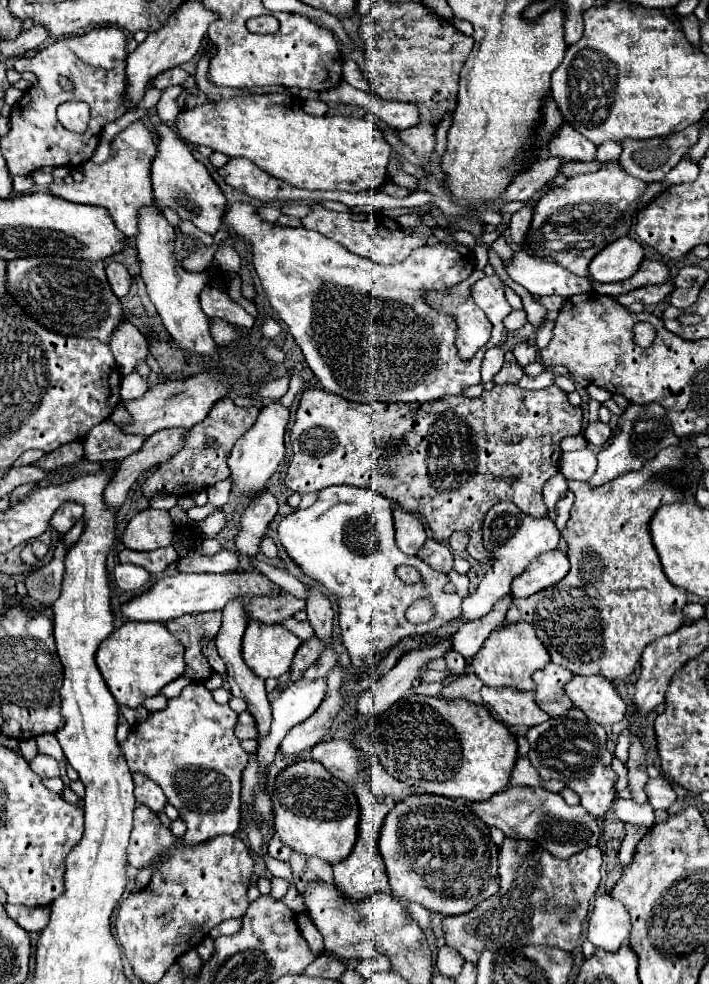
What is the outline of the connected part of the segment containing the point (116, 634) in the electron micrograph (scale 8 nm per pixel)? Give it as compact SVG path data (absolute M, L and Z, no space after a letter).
M125 622L101 642L95 660L117 704L129 708L137 708L145 698L157 696L165 684L185 672L183 644L161 622Z

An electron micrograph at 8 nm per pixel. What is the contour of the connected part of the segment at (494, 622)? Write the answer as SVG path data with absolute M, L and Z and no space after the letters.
M507 594L499 602L495 602L493 610L487 616L483 616L483 620L463 624L463 628L459 628L455 634L453 650L465 658L473 658L479 652L479 648L483 646L483 642L491 636L491 632L495 632L497 626L505 622L505 614L507 614L511 602L513 602L513 596Z

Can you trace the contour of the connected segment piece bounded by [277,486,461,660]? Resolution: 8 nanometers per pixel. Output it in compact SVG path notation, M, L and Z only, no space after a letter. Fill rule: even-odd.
M354 486L327 487L319 492L313 506L285 516L277 530L281 544L303 572L339 598L341 638L351 660L383 654L395 642L417 634L427 636L459 616L461 598L443 592L443 586L449 582L447 574L397 548L389 500L378 492ZM399 566L417 568L421 582L405 584L395 574ZM421 598L431 600L435 618L425 624L411 624L405 612Z

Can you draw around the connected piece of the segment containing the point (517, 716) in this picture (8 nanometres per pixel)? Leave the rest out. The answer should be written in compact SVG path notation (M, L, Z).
M483 686L481 696L483 696L483 702L495 712L495 716L507 726L515 726L515 724L533 726L549 718L533 702L533 692Z

